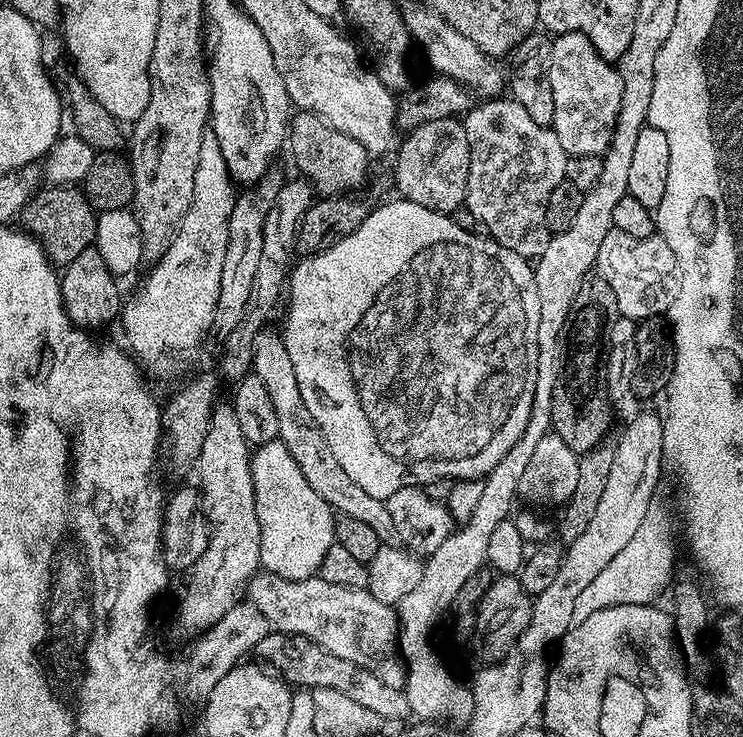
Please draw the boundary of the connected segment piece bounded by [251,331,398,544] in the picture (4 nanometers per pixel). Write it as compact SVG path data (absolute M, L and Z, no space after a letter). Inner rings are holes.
M256 332L252 341L252 367L251 371L262 380L266 390L269 391L270 400L277 412L279 439L290 450L294 462L314 490L318 490L321 498L327 502L339 515L358 518L378 534L381 542L396 544L398 533L394 526L394 514L385 501L380 500L372 492L362 490L358 482L342 470L338 458L334 458L334 450L320 433L320 428L314 422L310 410L306 410L306 402L302 402L302 390L298 390L298 378L294 376L294 362L290 362L290 354L286 354L286 346L279 335L272 332Z

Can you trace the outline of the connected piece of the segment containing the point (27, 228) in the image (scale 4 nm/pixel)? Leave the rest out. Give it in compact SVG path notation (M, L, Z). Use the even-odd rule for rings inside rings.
M71 184L44 186L24 204L18 220L23 231L33 235L44 245L44 253L53 265L63 266L74 262L82 250L96 243L98 213L92 203L84 197L79 187Z

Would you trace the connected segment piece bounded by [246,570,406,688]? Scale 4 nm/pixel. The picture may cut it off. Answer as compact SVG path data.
M260 570L252 577L246 585L247 603L258 606L258 610L262 610L265 621L272 623L271 627L278 632L286 632L289 636L305 636L314 642L318 642L318 646L322 646L326 650L330 650L330 654L338 654L338 658L346 658L346 662L354 662L358 666L362 666L366 670L370 670L370 674L378 674L378 678L382 678L382 682L386 682L390 686L400 688L406 679L406 668L402 663L402 652L398 647L398 641L401 639L400 617L397 609L386 602L378 602L378 598L374 598L374 594L370 594L367 588L347 588L346 586L338 586L334 582L326 582L319 574L311 576L308 580L287 580L282 576L276 576L273 572Z

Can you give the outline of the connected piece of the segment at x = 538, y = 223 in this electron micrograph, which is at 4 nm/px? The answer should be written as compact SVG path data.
M488 98L477 103L462 123L466 142L470 142L467 208L485 223L485 233L506 250L538 258L553 237L546 222L550 194L567 174L569 156L562 150L558 134L549 125L534 122L511 98Z

